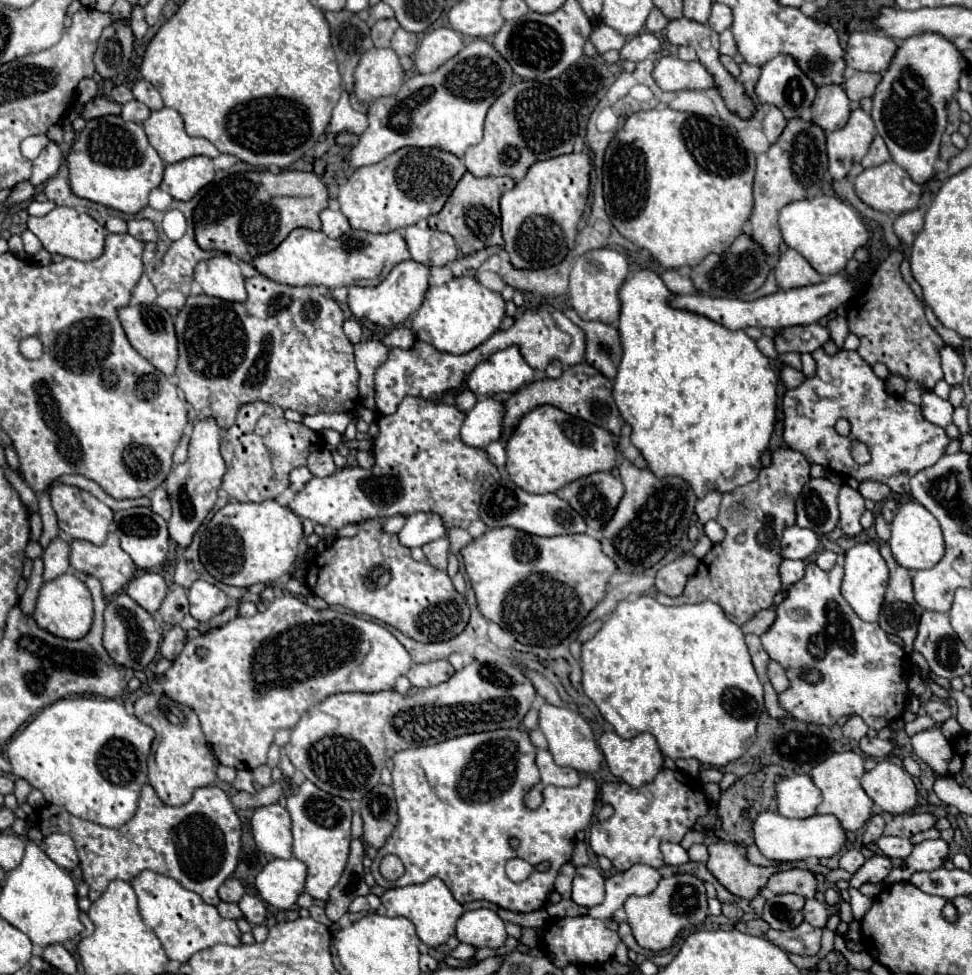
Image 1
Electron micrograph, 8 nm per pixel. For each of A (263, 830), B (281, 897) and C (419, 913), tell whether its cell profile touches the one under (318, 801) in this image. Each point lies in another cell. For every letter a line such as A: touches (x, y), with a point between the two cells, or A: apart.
A: touches (290, 830)
B: touches (306, 869)
C: apart

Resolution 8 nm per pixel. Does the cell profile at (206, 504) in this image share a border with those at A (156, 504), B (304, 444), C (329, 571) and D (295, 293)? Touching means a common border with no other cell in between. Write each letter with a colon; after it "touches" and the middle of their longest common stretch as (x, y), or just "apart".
A: touches (168, 500)
B: touches (224, 460)
C: apart
D: touches (213, 419)

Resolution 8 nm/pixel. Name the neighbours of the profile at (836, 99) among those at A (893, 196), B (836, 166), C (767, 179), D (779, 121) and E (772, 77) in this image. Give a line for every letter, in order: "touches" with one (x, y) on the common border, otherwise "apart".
A: apart
B: touches (841, 127)
C: touches (818, 125)
D: apart
E: touches (812, 101)

